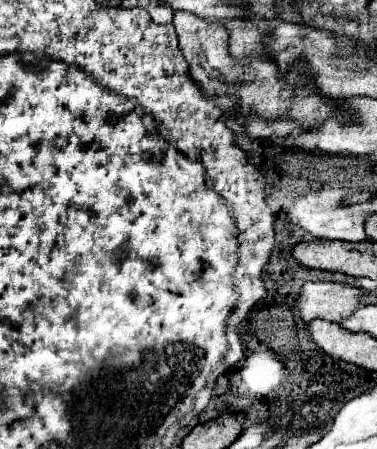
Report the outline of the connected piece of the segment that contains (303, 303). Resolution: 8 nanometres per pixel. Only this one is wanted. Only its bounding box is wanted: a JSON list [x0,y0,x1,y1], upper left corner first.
[293,283,361,323]

